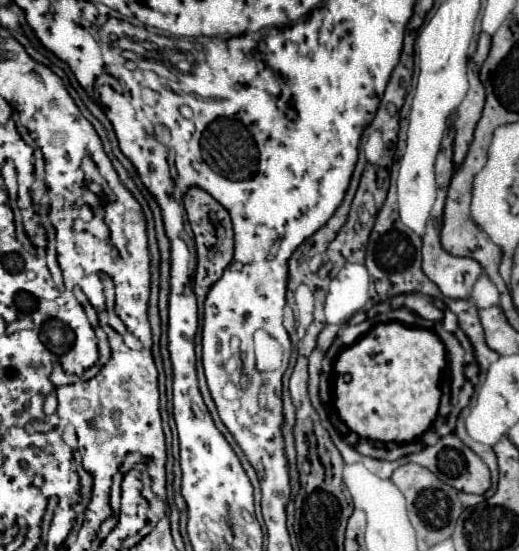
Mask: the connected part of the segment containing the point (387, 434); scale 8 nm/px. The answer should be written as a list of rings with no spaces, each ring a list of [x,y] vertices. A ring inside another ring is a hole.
[[[379,323],[367,335],[363,335],[351,347],[345,347],[337,361],[337,381],[335,381],[335,407],[341,421],[355,431],[359,437],[373,441],[393,441],[393,443],[409,443],[419,439],[425,431],[433,427],[436,420],[441,390],[439,373],[445,367],[445,347],[439,337],[429,329],[407,327],[403,323]],[[343,373],[351,373],[351,381],[345,383],[341,379]]]

